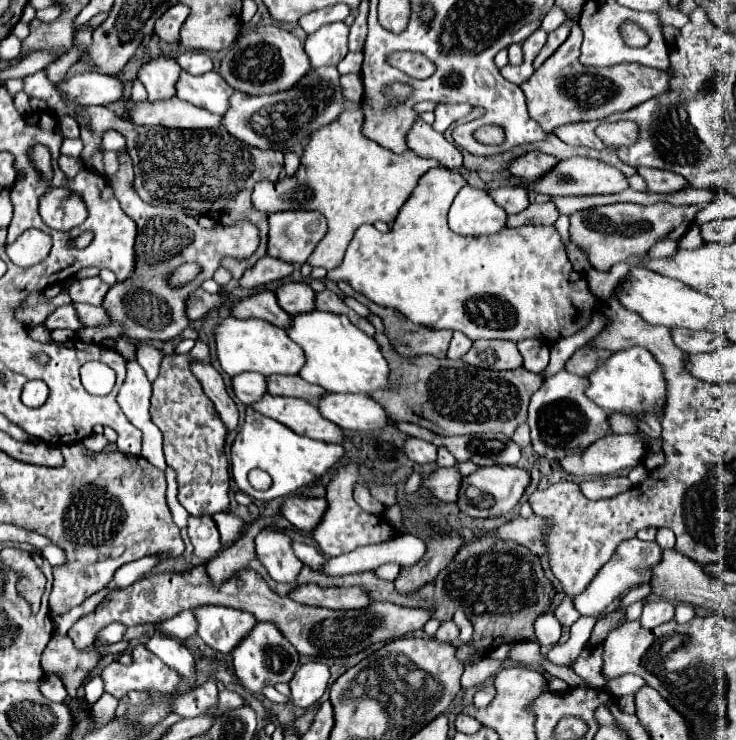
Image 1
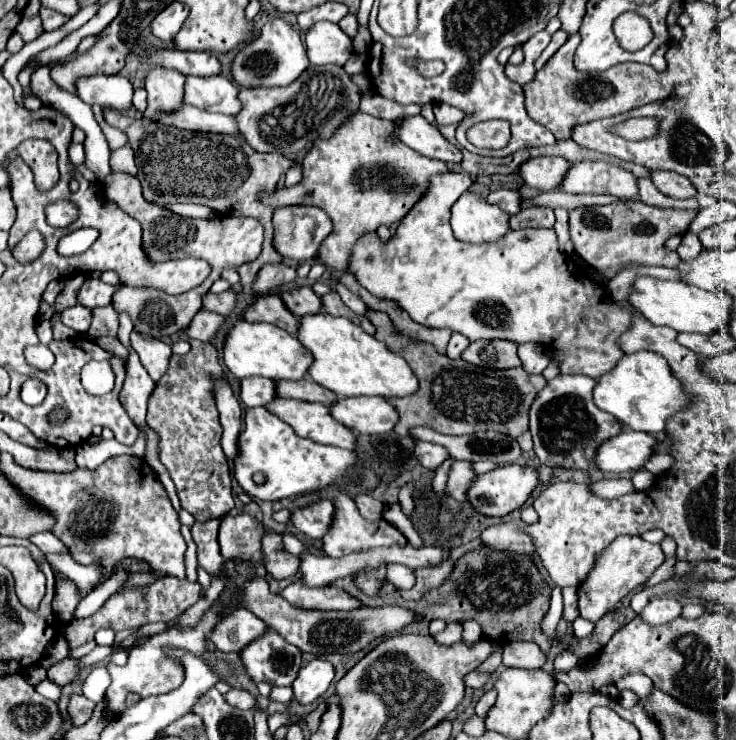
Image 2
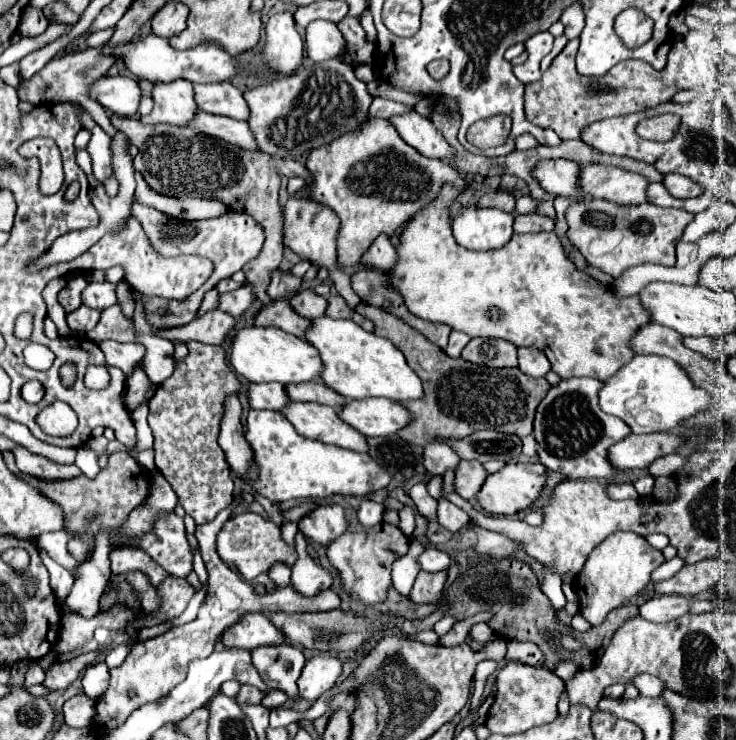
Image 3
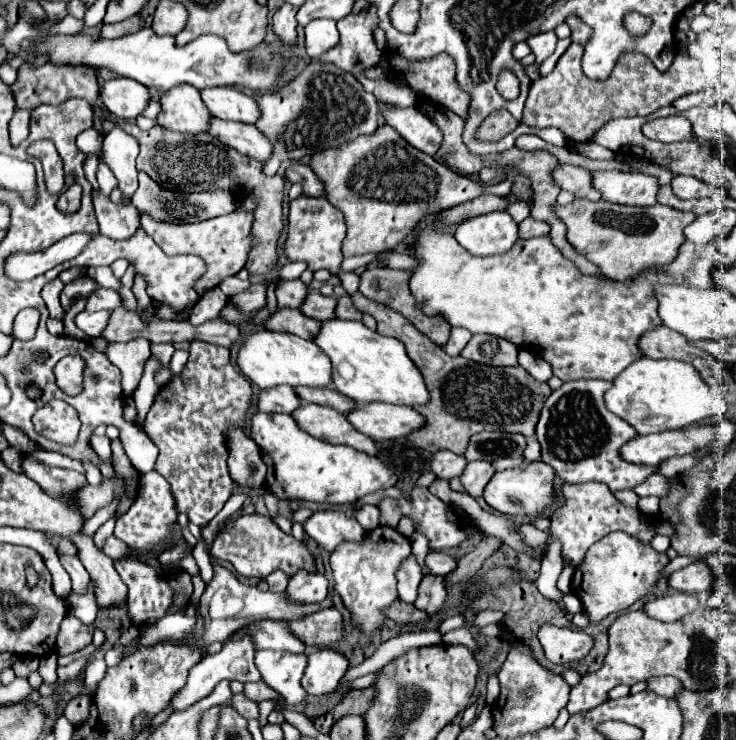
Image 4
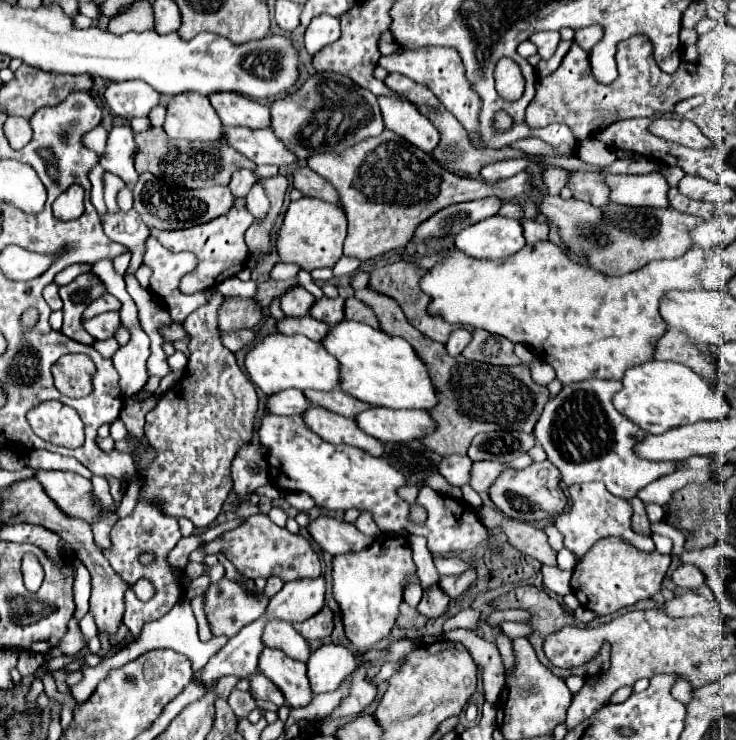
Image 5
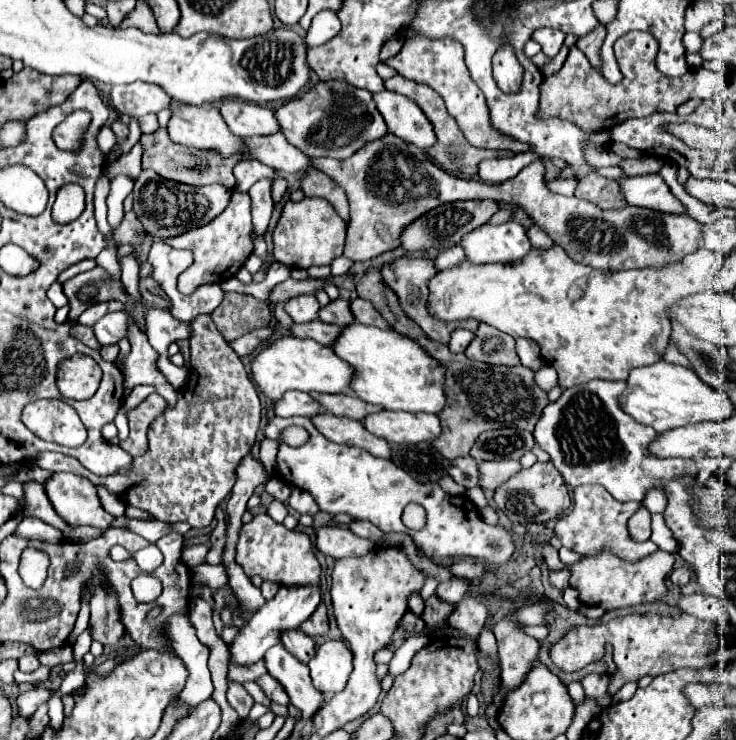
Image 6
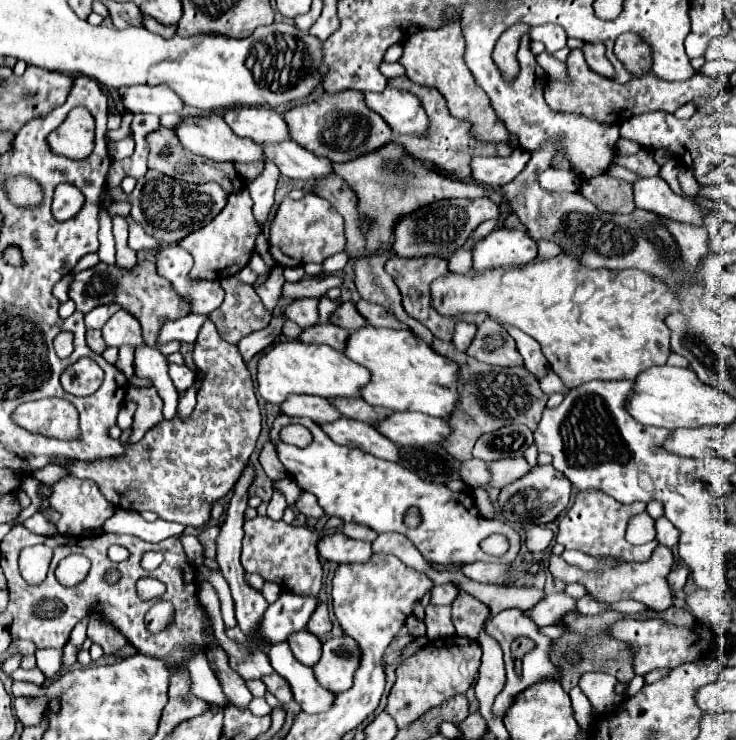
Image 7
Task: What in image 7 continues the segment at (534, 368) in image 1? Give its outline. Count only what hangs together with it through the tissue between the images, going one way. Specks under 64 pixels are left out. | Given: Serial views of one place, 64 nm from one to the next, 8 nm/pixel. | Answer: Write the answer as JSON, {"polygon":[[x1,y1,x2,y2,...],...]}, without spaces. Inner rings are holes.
{"polygon":[[550,370,544,378,540,378,540,388,546,392,546,394,554,394,554,392,566,392,566,386,558,380,558,376]]}

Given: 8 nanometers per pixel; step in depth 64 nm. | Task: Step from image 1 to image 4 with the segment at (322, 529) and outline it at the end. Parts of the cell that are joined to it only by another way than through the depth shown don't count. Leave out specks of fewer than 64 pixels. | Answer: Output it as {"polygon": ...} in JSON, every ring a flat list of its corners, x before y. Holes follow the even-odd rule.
{"polygon":[[378,526,374,528,372,532,366,532,364,540,362,542,344,542,340,544,340,548,336,548,332,554,330,554,330,566,332,566,332,572,334,572,334,580,336,580,336,592,342,596,346,608,350,612,354,612,354,622,360,626,362,632,366,634,374,634,378,630,378,626,382,624,384,620,384,608,390,606,396,598,398,598,398,592,396,592,396,576,394,572,398,570,400,562,410,554,410,540,396,532,394,528,388,528,388,526]]}

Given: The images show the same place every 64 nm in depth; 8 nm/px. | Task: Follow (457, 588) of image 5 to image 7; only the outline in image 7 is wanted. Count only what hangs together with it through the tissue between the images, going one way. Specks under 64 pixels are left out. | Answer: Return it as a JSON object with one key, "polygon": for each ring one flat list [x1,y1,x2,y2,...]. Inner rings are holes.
{"polygon":[[446,584,446,586,434,586,432,588,430,604,434,604,434,606,450,606,452,600,456,600,456,584]]}

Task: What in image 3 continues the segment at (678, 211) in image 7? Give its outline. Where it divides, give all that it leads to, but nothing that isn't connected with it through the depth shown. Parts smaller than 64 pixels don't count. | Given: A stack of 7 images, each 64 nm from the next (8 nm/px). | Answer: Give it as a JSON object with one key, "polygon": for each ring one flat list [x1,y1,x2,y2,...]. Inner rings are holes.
{"polygon":[[586,164,580,170,580,190,584,194,618,204,646,202,646,184,648,180,644,176,616,166]]}

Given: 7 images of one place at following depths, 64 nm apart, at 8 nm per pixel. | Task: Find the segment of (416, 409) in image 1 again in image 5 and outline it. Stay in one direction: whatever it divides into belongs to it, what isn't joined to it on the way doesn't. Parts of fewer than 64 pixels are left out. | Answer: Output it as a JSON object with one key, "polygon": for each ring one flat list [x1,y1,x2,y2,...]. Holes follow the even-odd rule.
{"polygon":[[368,288,354,292,354,296,374,310,382,332,400,336,412,344,412,348,418,352,420,360,426,364,430,372,430,380,438,394,438,404,436,408,430,410,430,416,436,422,436,432,420,438,420,442,428,450,440,456,446,456,446,454,464,456,472,438,480,432,522,430,522,432,532,434,534,424,538,422,544,404,550,400,550,392,546,386,540,386,530,378,530,370,526,364,504,368,504,366,492,366,492,364,466,360,464,356,450,358,444,344,438,344,430,340,428,336,424,336,422,332,418,332,406,320,406,316,402,314,400,306,394,300,380,296]]}

